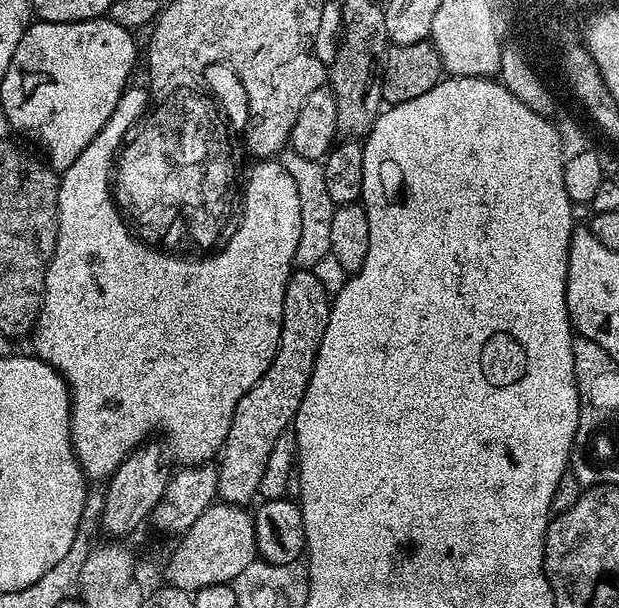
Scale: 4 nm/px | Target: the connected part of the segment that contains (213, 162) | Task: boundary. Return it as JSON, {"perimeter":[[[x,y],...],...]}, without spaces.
{"perimeter":[[[129,88],[125,90],[124,94],[118,100],[118,104],[114,108],[114,112],[110,116],[110,120],[106,120],[106,124],[102,128],[102,132],[98,132],[98,136],[94,136],[94,140],[90,140],[90,144],[86,144],[86,148],[82,151],[82,156],[78,156],[78,160],[74,160],[74,164],[70,164],[70,168],[66,168],[60,175],[60,187],[58,188],[58,228],[56,229],[56,247],[52,253],[52,259],[48,265],[48,271],[44,277],[44,300],[40,304],[40,314],[36,317],[36,325],[30,335],[30,341],[34,349],[35,357],[40,358],[43,362],[48,362],[60,375],[64,377],[65,382],[68,383],[68,389],[72,395],[72,447],[76,453],[76,459],[80,462],[80,467],[85,472],[85,475],[92,480],[107,480],[112,477],[112,473],[122,464],[122,460],[126,460],[126,456],[131,454],[137,446],[147,443],[148,438],[151,434],[164,434],[163,441],[166,443],[167,449],[174,457],[180,461],[181,467],[185,466],[198,466],[201,464],[209,463],[212,459],[215,459],[219,455],[220,449],[224,446],[226,440],[226,432],[230,432],[230,420],[234,416],[234,408],[238,404],[238,400],[242,400],[242,396],[246,396],[246,392],[250,392],[250,388],[254,388],[254,384],[258,384],[258,380],[266,372],[266,368],[270,368],[270,364],[274,360],[274,352],[278,348],[278,340],[280,339],[280,329],[282,328],[282,316],[284,315],[284,297],[286,296],[286,284],[288,278],[292,275],[294,269],[294,263],[296,260],[296,249],[298,248],[298,232],[302,232],[302,215],[298,213],[298,187],[294,185],[294,179],[290,176],[290,172],[286,172],[286,168],[280,166],[279,161],[276,160],[263,160],[259,167],[252,171],[251,179],[243,183],[243,186],[239,180],[236,179],[236,172],[238,172],[238,162],[240,162],[240,150],[238,150],[238,144],[234,138],[228,138],[226,140],[193,140],[192,144],[186,144],[188,146],[188,154],[196,154],[196,158],[200,158],[200,166],[204,166],[204,174],[200,174],[200,182],[208,182],[208,202],[232,202],[232,206],[228,206],[228,214],[224,214],[224,218],[228,218],[235,223],[239,217],[241,208],[244,215],[238,218],[238,225],[233,229],[232,233],[228,235],[226,241],[217,249],[215,252],[201,257],[197,260],[192,256],[177,256],[175,254],[169,254],[159,248],[153,248],[144,241],[144,230],[140,230],[140,226],[136,226],[136,218],[132,218],[132,214],[128,214],[128,206],[124,206],[123,214],[113,212],[112,205],[109,204],[109,188],[105,183],[104,170],[107,169],[106,160],[112,155],[112,145],[118,141],[118,136],[121,129],[128,126],[128,122],[132,119],[136,119],[136,110],[142,105],[142,98],[135,88]]]}

